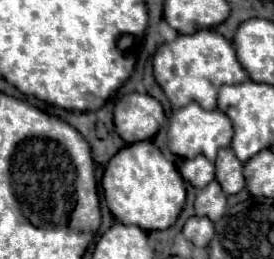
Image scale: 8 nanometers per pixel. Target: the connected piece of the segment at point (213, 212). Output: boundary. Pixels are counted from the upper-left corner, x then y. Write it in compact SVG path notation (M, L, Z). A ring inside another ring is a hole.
M211 181L205 189L201 189L197 193L195 213L199 217L207 217L211 221L219 221L225 215L225 207L227 207L227 197L221 191L217 181Z

